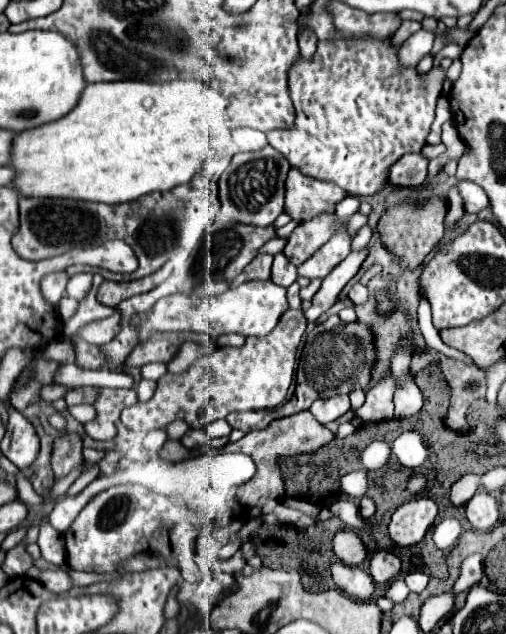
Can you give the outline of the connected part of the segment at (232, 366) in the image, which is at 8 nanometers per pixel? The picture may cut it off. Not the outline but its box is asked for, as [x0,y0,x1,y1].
[122,309,304,431]

